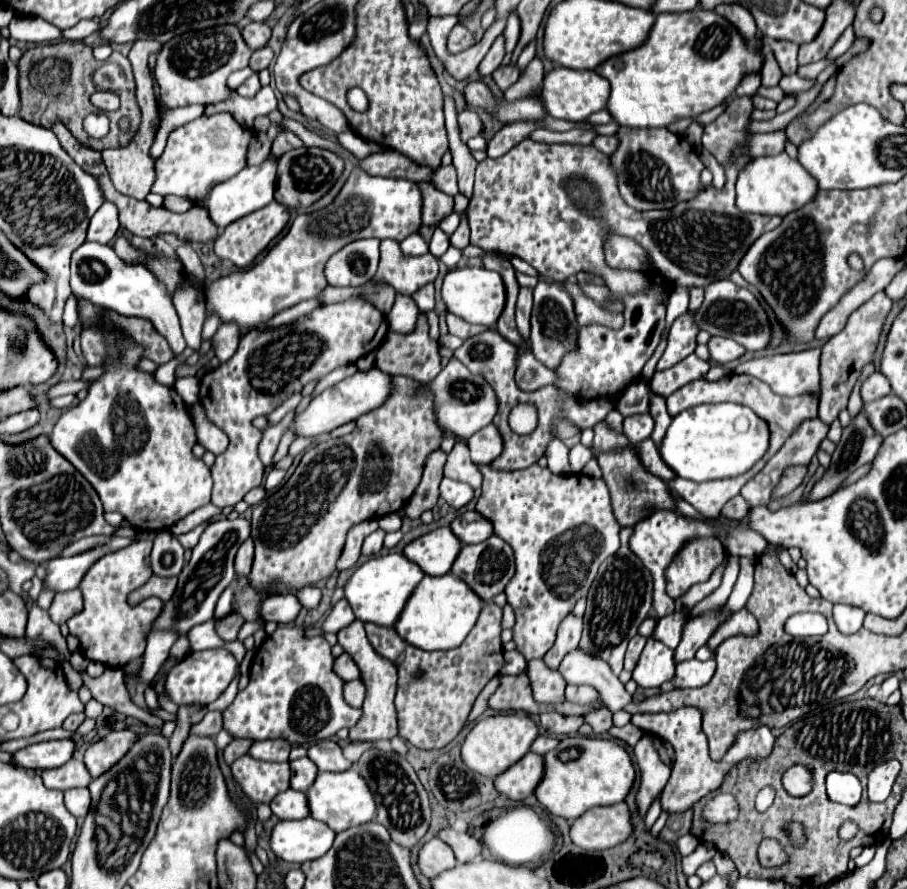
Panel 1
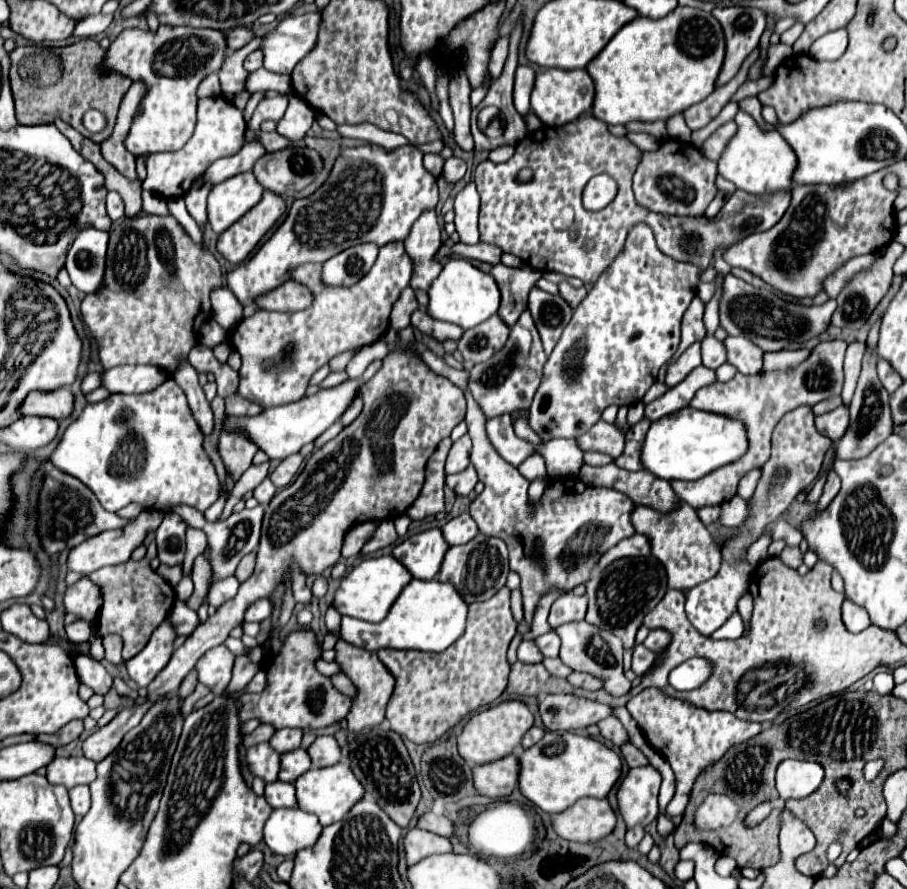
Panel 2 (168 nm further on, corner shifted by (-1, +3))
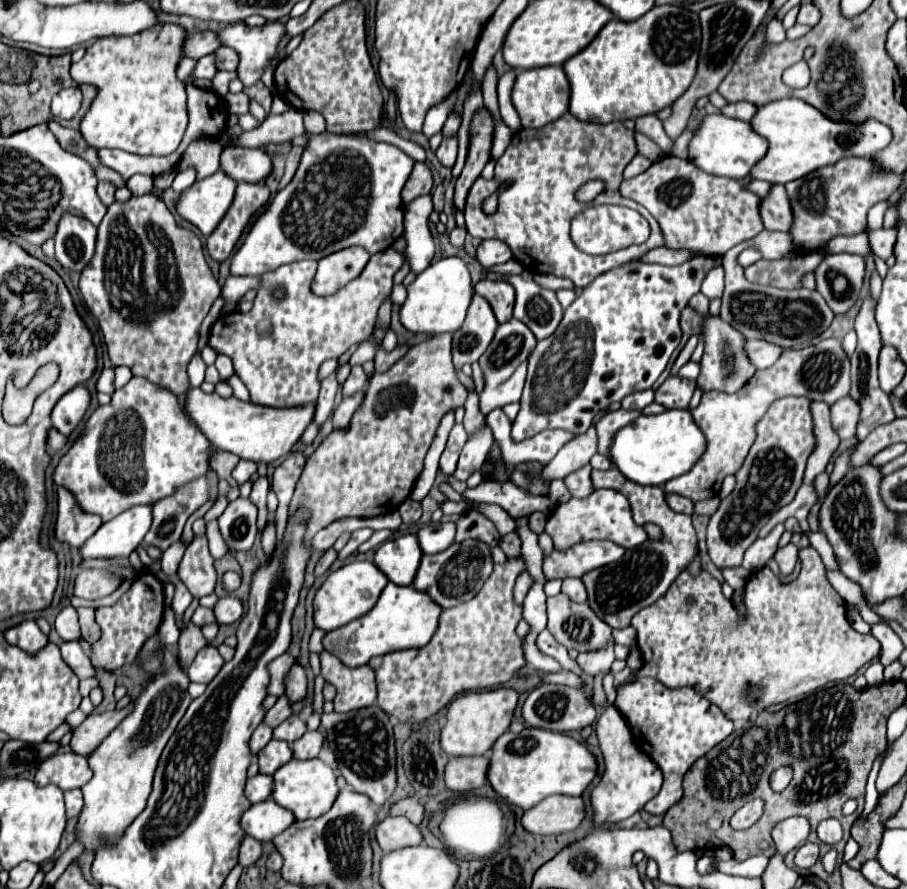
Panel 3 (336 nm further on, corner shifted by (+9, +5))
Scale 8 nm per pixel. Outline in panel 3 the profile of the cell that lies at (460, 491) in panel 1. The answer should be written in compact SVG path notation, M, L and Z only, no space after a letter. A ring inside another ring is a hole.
M483 423L481 431L473 431L473 435L469 435L469 439L461 451L457 471L453 475L459 481L467 481L473 471L481 469L491 445L493 445L493 431L489 431L489 425Z

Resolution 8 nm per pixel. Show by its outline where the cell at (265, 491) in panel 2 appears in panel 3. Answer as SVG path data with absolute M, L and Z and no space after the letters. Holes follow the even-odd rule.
M259 477L253 483L253 491L251 491L251 497L249 497L259 507L259 529L267 521L267 493L269 493L269 479L267 477Z

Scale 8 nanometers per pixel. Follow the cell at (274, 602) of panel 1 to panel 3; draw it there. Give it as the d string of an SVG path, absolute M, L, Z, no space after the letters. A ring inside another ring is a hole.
M227 595L227 597L221 597L215 607L213 607L213 615L215 615L215 621L219 625L231 625L235 621L241 619L243 615L243 605L239 599Z

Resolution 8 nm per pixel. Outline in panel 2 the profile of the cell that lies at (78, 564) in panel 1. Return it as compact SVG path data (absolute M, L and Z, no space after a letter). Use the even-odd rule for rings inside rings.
M141 513L139 517L135 517L125 529L115 529L115 531L103 531L87 541L83 541L81 545L73 547L69 557L67 557L67 569L69 571L75 571L75 573L81 573L81 575L91 575L93 571L105 567L105 565L119 565L123 561L127 561L131 557L131 551L143 543L145 539L145 533L147 531L153 531L159 527L159 523L163 521L163 513Z

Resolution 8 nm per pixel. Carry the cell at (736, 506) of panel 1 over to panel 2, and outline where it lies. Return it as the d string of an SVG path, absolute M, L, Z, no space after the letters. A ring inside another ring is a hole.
M711 505L711 507L703 507L703 509L699 509L697 511L697 515L699 515L699 519L709 527L709 525L713 525L713 523L717 523L719 521L719 517L721 517L721 505Z

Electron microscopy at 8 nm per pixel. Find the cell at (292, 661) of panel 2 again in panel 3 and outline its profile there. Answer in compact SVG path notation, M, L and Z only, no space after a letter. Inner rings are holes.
M295 665L289 675L287 675L287 699L291 703L299 701L299 699L305 699L305 693L307 693L307 677L305 677L305 671L301 665Z

